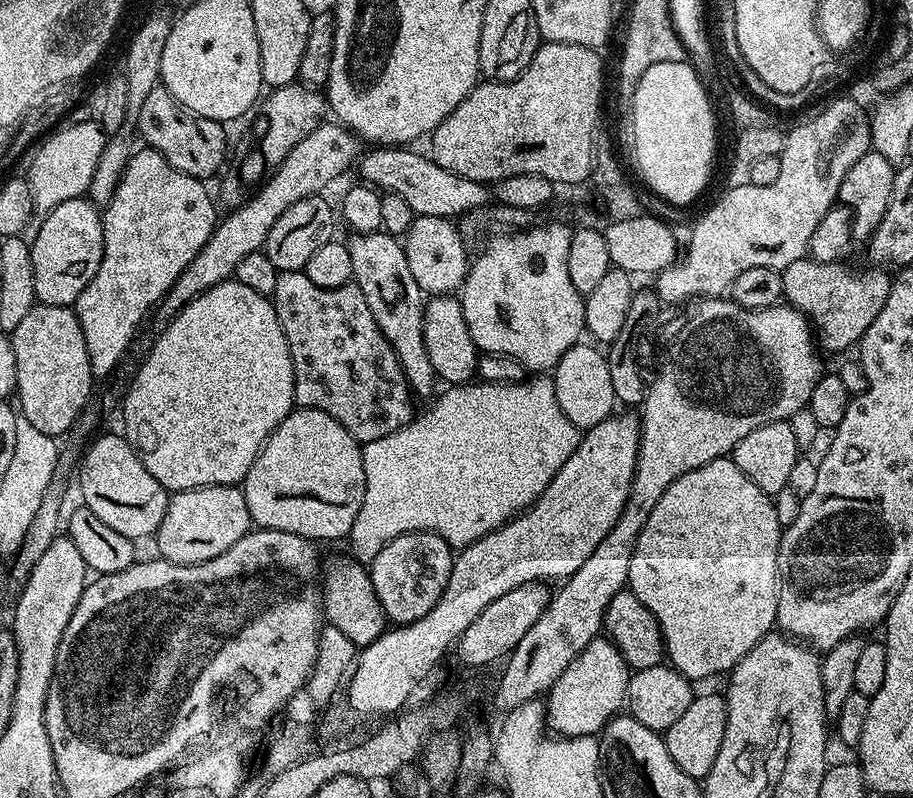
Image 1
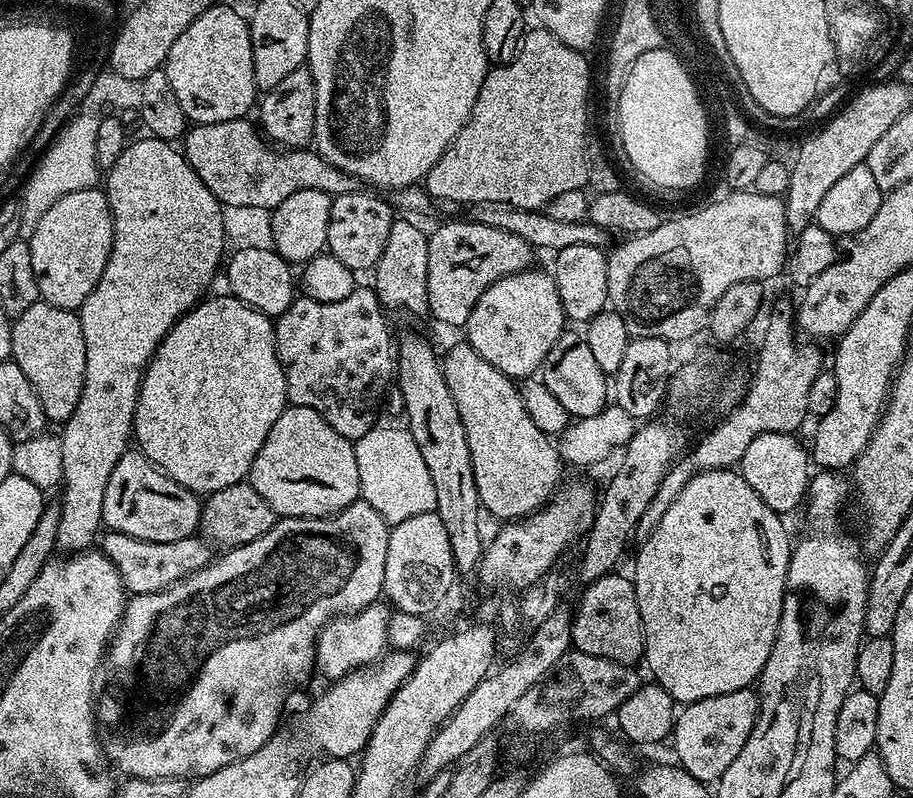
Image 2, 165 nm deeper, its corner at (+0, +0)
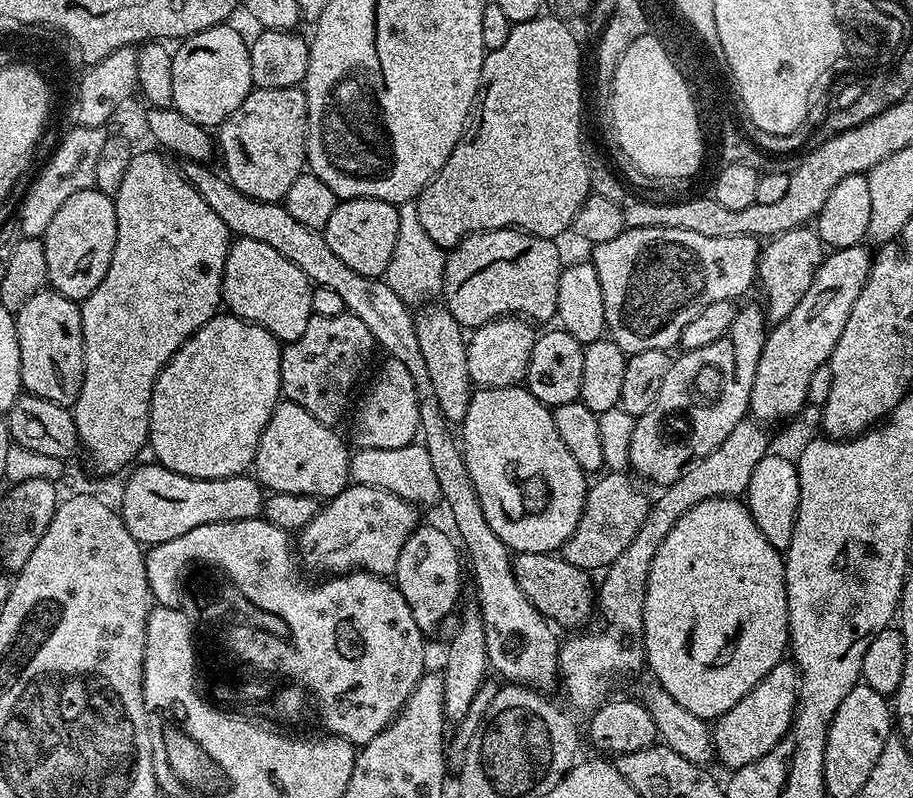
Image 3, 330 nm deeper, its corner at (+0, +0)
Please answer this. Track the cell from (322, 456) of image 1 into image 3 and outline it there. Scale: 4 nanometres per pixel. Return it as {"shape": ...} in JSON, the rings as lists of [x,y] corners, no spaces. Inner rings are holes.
{"shape":[[[277,403],[270,422],[258,442],[254,476],[269,493],[285,492],[299,496],[331,498],[350,483],[350,448],[340,441],[335,427],[318,422],[302,406]]]}

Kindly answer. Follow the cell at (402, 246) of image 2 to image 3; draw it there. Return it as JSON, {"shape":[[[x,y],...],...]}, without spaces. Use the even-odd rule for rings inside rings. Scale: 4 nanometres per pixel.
{"shape":[[[428,302],[423,307],[424,309],[417,311],[414,316],[418,347],[422,350],[422,359],[426,362],[426,371],[430,374],[430,383],[434,386],[435,396],[438,397],[438,406],[442,406],[442,414],[449,425],[460,426],[464,423],[474,391],[468,365],[466,332],[449,314],[448,309],[439,303]]]}

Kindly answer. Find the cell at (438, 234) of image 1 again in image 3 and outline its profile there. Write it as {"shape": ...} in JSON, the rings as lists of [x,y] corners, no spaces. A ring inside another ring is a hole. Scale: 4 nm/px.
{"shape":[[[514,228],[471,232],[447,253],[444,262],[443,307],[465,330],[513,314],[529,321],[556,320],[558,278],[562,261],[555,239]]]}

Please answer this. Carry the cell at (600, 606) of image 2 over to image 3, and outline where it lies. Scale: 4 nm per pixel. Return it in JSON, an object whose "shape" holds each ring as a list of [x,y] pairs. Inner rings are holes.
{"shape":[[[518,552],[512,558],[512,570],[518,586],[522,586],[522,594],[530,598],[530,602],[553,625],[561,624],[564,628],[576,628],[588,620],[588,615],[594,612],[594,580],[583,568],[575,568],[573,564],[565,562],[563,555],[550,552]]]}

